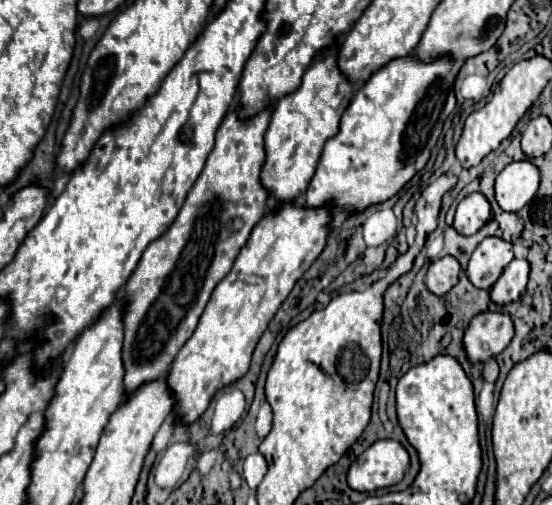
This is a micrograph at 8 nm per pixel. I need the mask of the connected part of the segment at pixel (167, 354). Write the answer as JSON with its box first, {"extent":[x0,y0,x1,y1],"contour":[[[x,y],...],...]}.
{"extent":[123,102,271,392],"contour":[[[237,102],[223,118],[215,148],[211,150],[203,172],[195,180],[193,188],[189,190],[183,208],[179,210],[173,224],[157,238],[153,240],[147,250],[143,252],[135,272],[125,284],[125,296],[127,296],[127,312],[125,312],[125,342],[123,342],[123,362],[125,362],[125,388],[127,392],[133,392],[137,386],[149,380],[157,380],[161,374],[165,374],[175,360],[181,346],[191,338],[195,332],[199,318],[211,298],[211,292],[215,286],[227,276],[231,270],[239,250],[245,246],[253,226],[265,216],[267,202],[269,202],[269,190],[261,184],[261,168],[265,162],[265,130],[271,120],[271,110],[265,108],[257,112],[253,118],[241,120],[237,114],[241,110],[241,104]]]}

